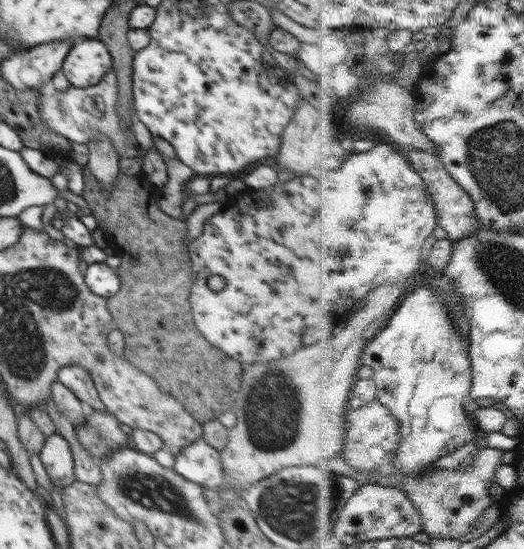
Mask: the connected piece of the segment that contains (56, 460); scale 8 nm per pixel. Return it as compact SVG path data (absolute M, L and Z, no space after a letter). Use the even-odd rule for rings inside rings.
M58 434L47 437L39 455L53 484L66 487L76 481L72 450L63 437Z

